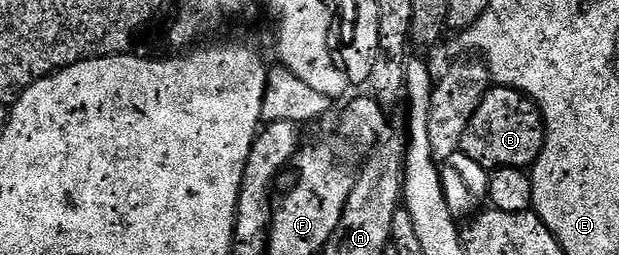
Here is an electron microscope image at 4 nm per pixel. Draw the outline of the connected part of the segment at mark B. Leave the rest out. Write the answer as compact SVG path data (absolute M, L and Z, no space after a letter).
M503 87L489 88L482 103L478 103L478 111L474 111L470 123L466 123L460 140L460 152L470 155L474 163L489 171L527 170L536 162L543 146L544 117L536 102L527 93Z

